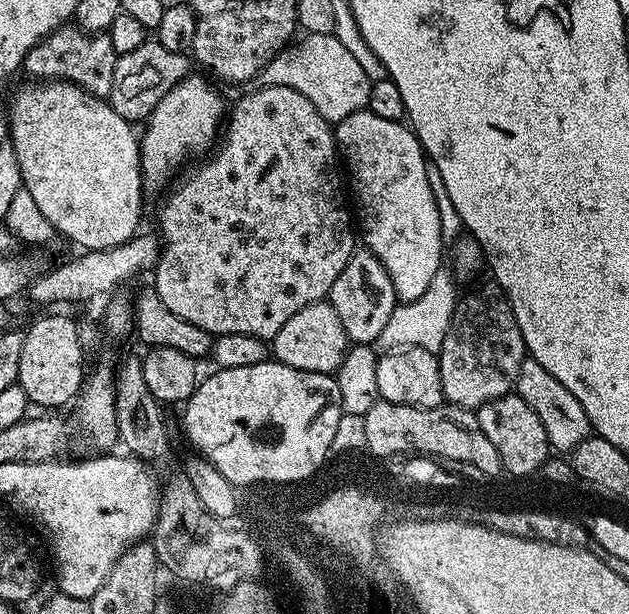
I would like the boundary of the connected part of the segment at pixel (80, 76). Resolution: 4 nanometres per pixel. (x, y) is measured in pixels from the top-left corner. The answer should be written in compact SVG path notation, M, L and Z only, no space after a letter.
M64 25L29 49L22 70L28 71L31 74L28 76L35 81L61 79L64 83L72 83L94 95L107 97L113 89L116 58L113 41L109 41L106 33L88 33L80 27Z

